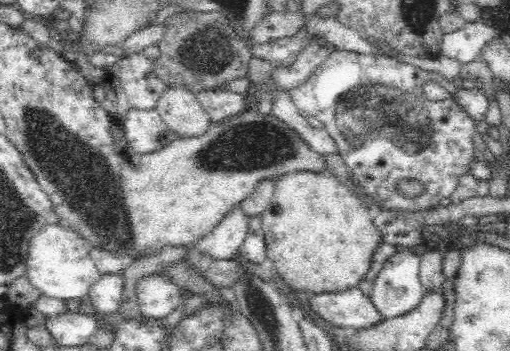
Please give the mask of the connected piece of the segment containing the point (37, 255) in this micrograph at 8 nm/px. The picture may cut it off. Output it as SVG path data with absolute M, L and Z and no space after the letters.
M46 222L29 235L24 276L42 296L57 300L85 300L90 289L100 281L102 275L85 240L77 232L62 222Z

